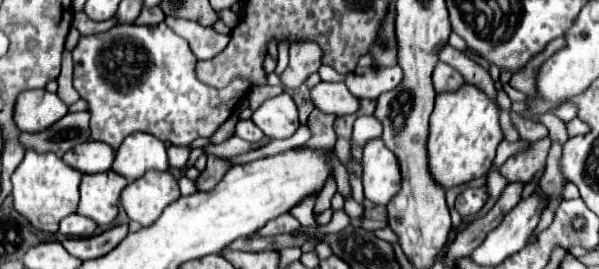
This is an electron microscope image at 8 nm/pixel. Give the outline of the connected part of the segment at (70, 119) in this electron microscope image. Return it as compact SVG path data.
M68 113L56 125L44 129L44 133L22 133L20 145L24 149L36 149L38 153L56 153L62 157L68 149L72 149L78 143L84 143L90 139L90 113Z

